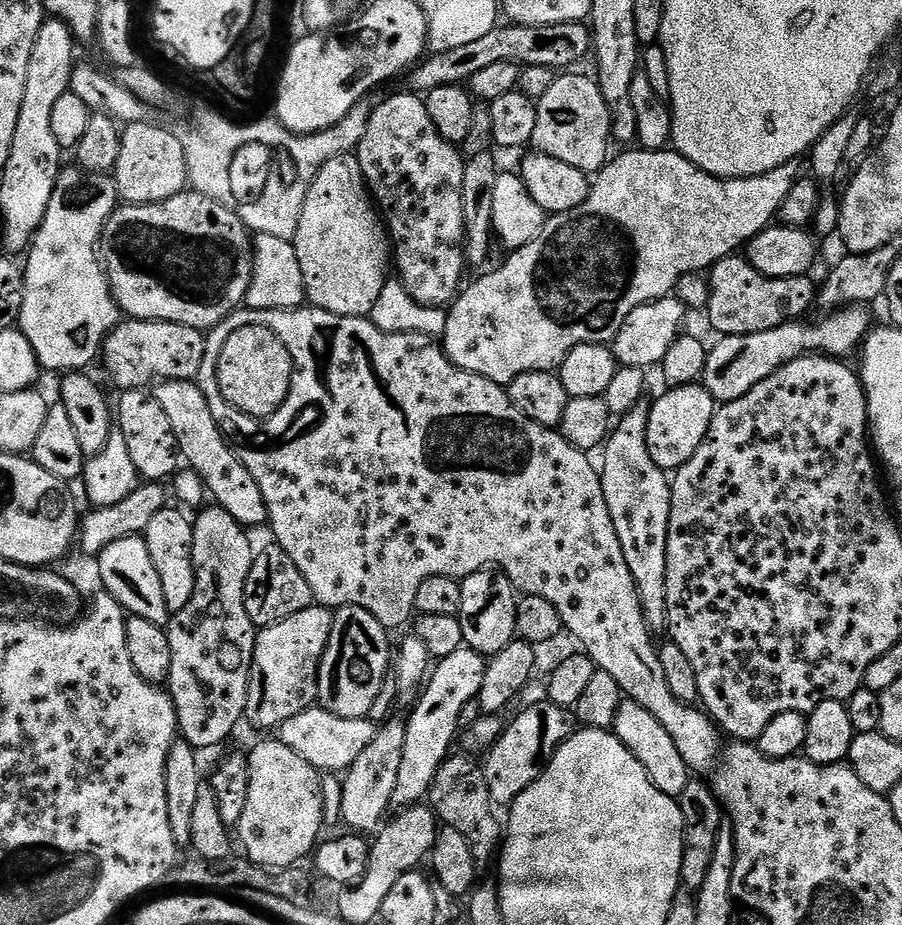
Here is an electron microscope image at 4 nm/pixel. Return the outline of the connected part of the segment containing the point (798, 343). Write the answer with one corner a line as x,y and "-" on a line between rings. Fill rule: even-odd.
845,306
829,311
813,324
793,322
774,330
762,330
762,334
749,336
720,336
717,344
708,349
702,383
706,391
720,404
729,404
746,394
758,382
770,378
774,370
786,366
791,360
805,354
823,354
833,358
848,358
863,345
864,337
874,321
864,306

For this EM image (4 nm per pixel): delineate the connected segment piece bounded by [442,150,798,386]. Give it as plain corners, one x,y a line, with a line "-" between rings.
632,150
621,151
624,152
621,156
613,155
608,163
595,173
588,189
588,197
586,202
582,202
582,206
574,206
565,212
549,215
545,219
538,238
534,238
534,242
526,242
526,246
522,246
517,252
508,252
506,256
508,261
501,268
480,274
485,274
485,276
478,277
472,285
469,283
452,301
447,309
448,321
442,337
442,347
444,353
450,358
450,362
454,362
454,366
458,366
470,374
478,374
495,384
506,386
518,374
524,374
530,370
556,372
560,363
566,358
566,354
570,354
570,350
574,350
574,346
579,344
611,345
612,341
616,339
618,330
622,330
626,318
635,308
643,304
651,304
653,300
661,300
664,296
673,295
676,284
681,278
703,273
705,270
711,269
712,265
717,264
722,258
739,253
749,240
754,239
763,228
769,227
779,217
782,202
786,202
790,190
796,185
798,179
795,163
783,164
782,167
770,170
761,176
746,176
739,180
721,180
718,176
703,172
675,150
628,151

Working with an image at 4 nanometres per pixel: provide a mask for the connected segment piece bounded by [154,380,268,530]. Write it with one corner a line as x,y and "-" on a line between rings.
161,380
155,385
154,395
158,406
162,406
166,419
170,422
170,430
174,430
174,438
179,455
191,471
202,478
207,495
212,496
217,505
225,508
232,517
243,524
245,529
253,530
261,524
267,525
268,511
262,498
262,490
258,490
258,482
254,482
254,474
246,470
246,466
236,457
231,444
224,439
210,406
206,402
206,394
202,394
196,380

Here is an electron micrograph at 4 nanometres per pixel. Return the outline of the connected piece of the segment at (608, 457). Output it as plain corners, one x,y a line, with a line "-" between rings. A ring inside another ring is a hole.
641,399
615,421
602,445
604,465
598,471
602,494
606,494
606,510
614,522
622,554
634,578
640,605
649,629
663,629
668,622
666,610
666,542
670,534
670,502
672,486
665,469
659,468
650,458
646,442
646,426
650,418
651,403

